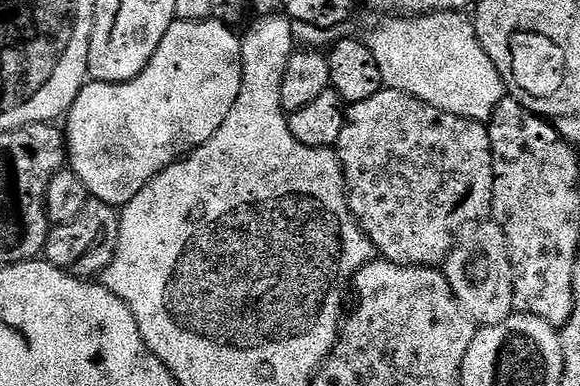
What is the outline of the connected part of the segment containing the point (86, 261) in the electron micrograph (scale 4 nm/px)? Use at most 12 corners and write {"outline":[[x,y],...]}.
{"outline":[[89,199],[75,222],[49,229],[44,259],[97,278],[119,238],[119,212]]}

